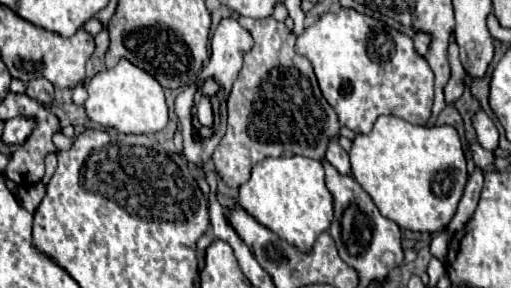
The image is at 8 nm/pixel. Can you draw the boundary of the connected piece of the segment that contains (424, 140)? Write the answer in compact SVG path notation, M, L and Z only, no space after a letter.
M397 116L377 118L369 134L353 140L353 178L373 198L379 212L411 232L447 228L467 184L467 166L459 134L453 126L415 126Z

